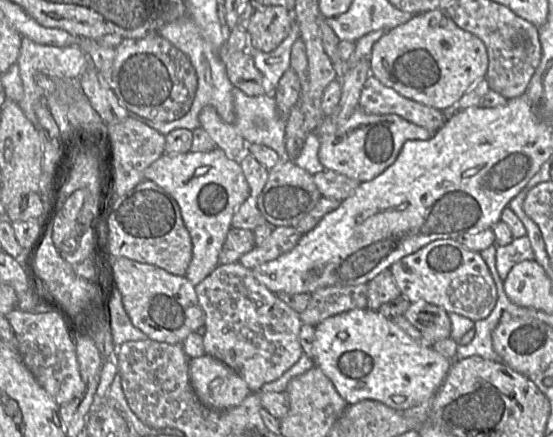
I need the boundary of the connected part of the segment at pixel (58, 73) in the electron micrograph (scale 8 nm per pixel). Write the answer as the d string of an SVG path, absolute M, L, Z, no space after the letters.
M22 37L17 65L19 66L20 78L23 84L23 99L19 106L25 116L37 128L38 120L35 113L35 103L44 97L44 91L36 83L36 75L42 73L51 79L79 79L80 75L90 66L90 61L78 44L68 47L54 47L38 44L29 38Z

